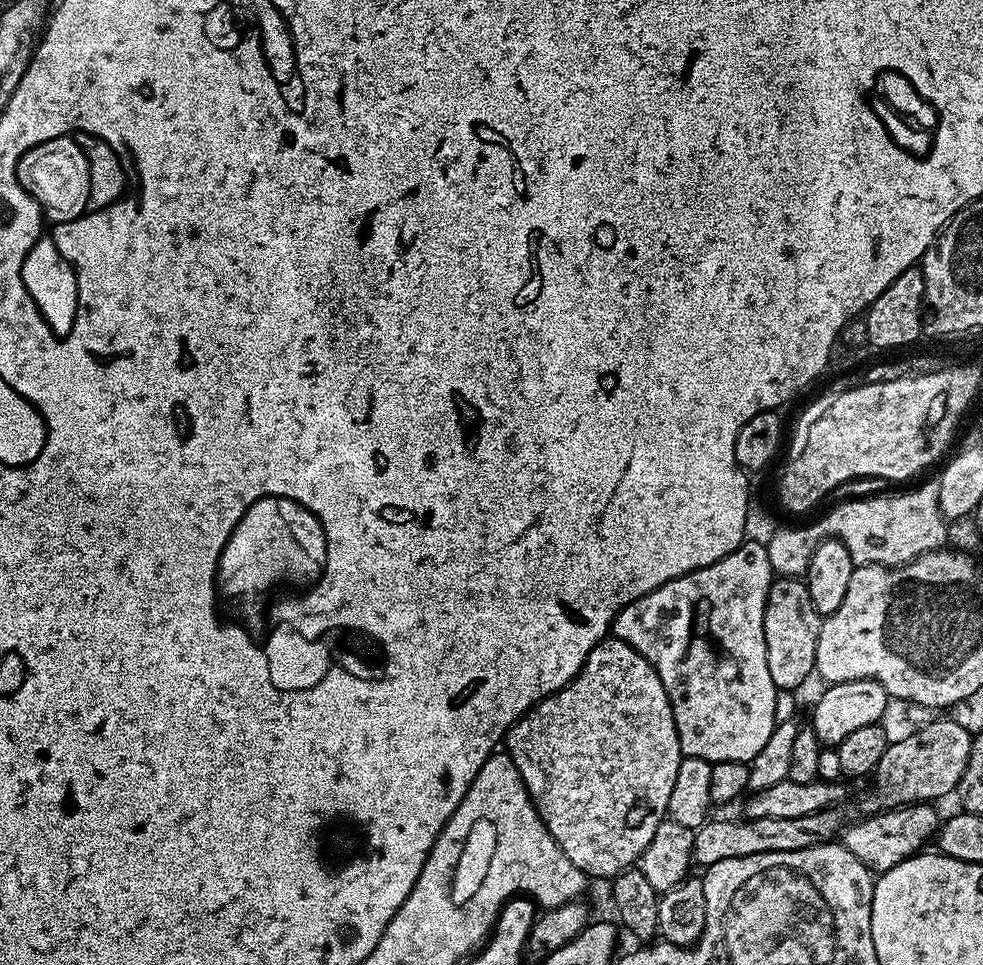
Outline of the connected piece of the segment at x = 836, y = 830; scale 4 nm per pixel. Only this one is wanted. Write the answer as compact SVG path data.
M839 807L827 808L818 814L805 814L803 818L709 819L708 823L695 829L692 863L696 866L707 866L714 862L722 862L722 858L746 858L750 854L789 852L835 841L846 824L846 819L844 820L840 811Z

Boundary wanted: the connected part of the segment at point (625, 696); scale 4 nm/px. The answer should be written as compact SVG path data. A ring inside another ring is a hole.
M615 638L598 641L594 650L590 650L582 671L565 688L538 701L508 731L506 751L514 766L518 766L518 774L522 774L522 782L526 786L528 797L531 798L537 814L542 818L546 830L550 830L554 842L558 842L562 854L566 854L566 858L570 858L570 862L574 862L574 866L578 866L578 870L582 870L589 878L595 876L614 878L619 872L633 867L639 861L646 846L650 846L650 838L654 838L654 830L658 830L658 826L668 815L670 790L674 790L674 777L678 774L678 766L682 759L678 730L674 726L674 714L670 706L670 698L666 694L666 686L662 686L662 678L658 678L654 666L650 666L650 662L646 662L646 658L642 658L642 654L634 650L634 646Z

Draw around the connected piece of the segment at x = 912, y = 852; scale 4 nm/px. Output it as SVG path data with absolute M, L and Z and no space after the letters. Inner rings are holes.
M917 802L865 815L863 817L865 820L860 820L857 824L849 823L843 829L843 846L846 850L850 850L850 854L854 854L854 858L858 858L858 862L862 862L862 866L866 866L869 872L873 874L888 872L903 860L917 855L923 849L920 847L935 837L936 829L942 823L942 816L932 808L935 807L931 803Z

